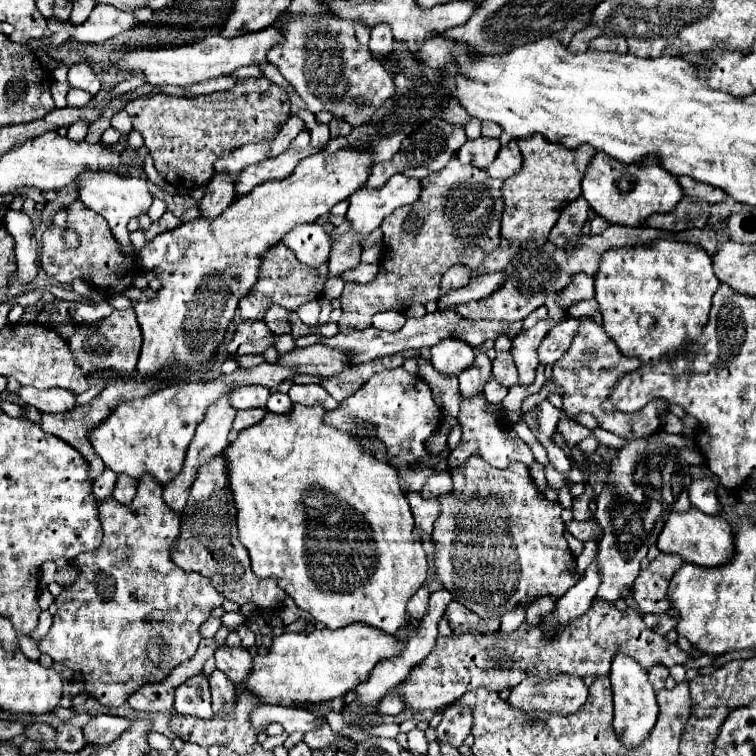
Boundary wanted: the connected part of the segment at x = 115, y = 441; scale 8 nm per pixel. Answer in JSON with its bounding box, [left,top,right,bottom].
[89,363,299,487]

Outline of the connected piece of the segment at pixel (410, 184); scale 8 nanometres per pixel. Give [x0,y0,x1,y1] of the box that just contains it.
[347,175,421,247]

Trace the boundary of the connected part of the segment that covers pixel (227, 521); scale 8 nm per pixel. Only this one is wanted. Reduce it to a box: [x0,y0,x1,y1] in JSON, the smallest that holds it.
[171,455,287,609]

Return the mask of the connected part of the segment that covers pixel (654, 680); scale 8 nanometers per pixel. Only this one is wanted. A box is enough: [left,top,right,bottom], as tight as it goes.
[647,665,669,693]

